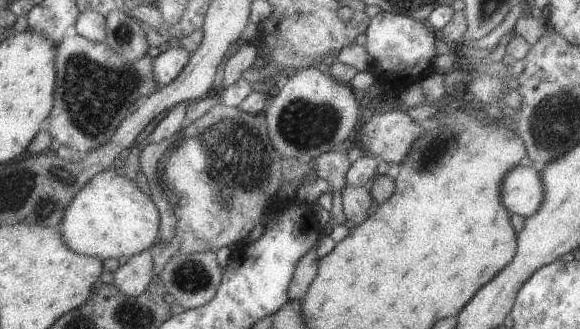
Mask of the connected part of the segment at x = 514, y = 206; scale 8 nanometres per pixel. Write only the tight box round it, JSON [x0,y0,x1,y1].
[500,164,542,216]

